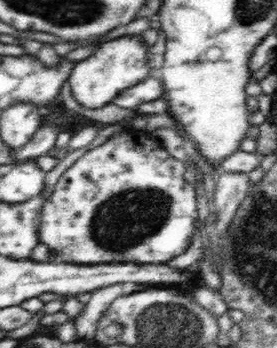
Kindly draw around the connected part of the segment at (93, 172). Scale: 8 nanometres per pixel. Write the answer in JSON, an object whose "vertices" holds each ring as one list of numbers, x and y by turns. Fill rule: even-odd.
{"vertices":[[141,129,114,134,105,144,87,150,61,176,41,210,40,242,56,253,51,262,165,264,183,254,191,244,198,220,197,192,185,180,186,169,185,163,171,157]]}

